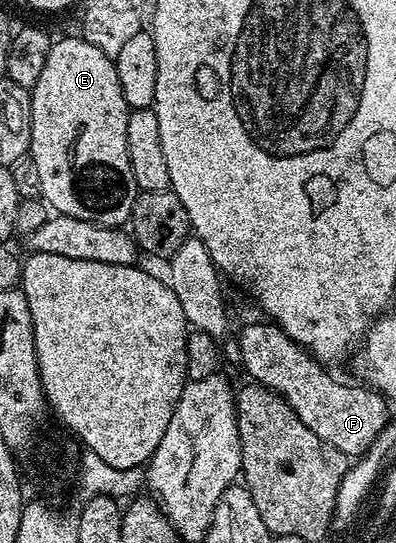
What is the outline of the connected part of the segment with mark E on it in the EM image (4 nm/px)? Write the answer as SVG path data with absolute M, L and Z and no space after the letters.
M62 37L54 40L49 47L47 63L39 75L39 83L35 83L35 87L31 91L31 100L33 106L31 107L31 139L29 140L28 156L32 157L35 163L37 188L45 204L62 217L74 217L100 225L124 226L129 220L139 190L135 183L135 175L131 175L131 159L127 159L127 119L131 110L127 99L123 99L123 87L119 87L116 60L103 55L103 51L99 51L99 47L87 43L84 37Z

